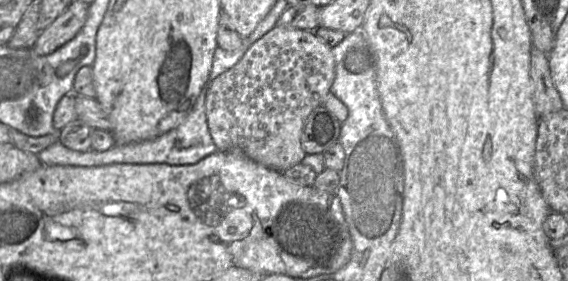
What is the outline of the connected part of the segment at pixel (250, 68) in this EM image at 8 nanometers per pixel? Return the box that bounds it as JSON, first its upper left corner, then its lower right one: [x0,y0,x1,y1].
[206,25,335,172]

